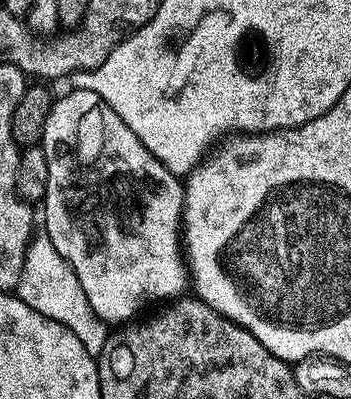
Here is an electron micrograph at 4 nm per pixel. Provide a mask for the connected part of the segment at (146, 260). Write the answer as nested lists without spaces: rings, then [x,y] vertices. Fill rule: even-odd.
[[[71,88],[69,92],[51,104],[40,142],[44,159],[48,159],[44,231],[52,239],[52,247],[76,271],[98,318],[126,323],[137,318],[149,301],[162,303],[187,292],[188,266],[180,248],[184,185],[136,139],[128,123],[103,103],[96,91]]]

